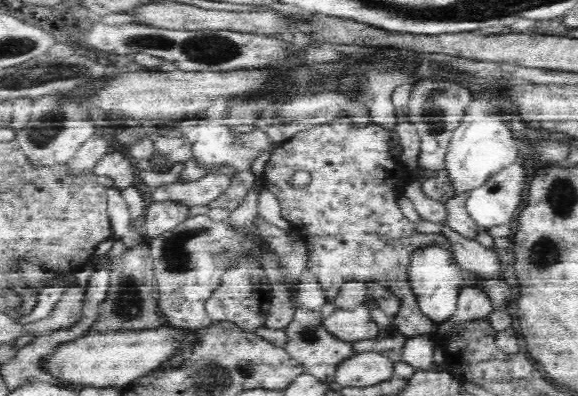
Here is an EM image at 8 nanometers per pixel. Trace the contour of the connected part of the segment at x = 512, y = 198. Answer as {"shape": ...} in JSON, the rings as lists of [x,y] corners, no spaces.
{"shape":[[[521,162],[510,164],[488,184],[472,190],[466,198],[465,209],[484,230],[509,224],[522,202],[524,183]]]}

